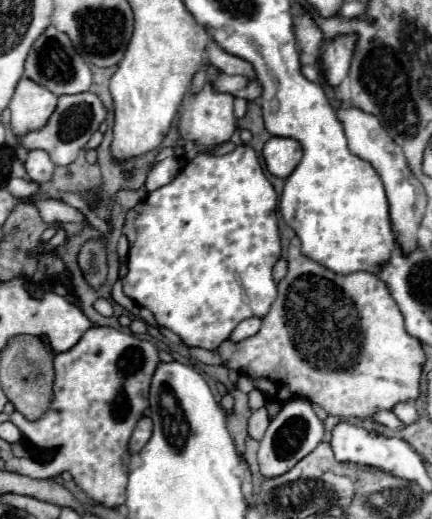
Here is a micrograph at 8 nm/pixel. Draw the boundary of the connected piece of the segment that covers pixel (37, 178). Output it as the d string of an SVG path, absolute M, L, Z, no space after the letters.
M29 150L25 170L27 170L27 174L29 174L29 178L33 182L45 184L45 182L51 180L55 164L51 162L51 158L49 158L49 154L45 150Z

